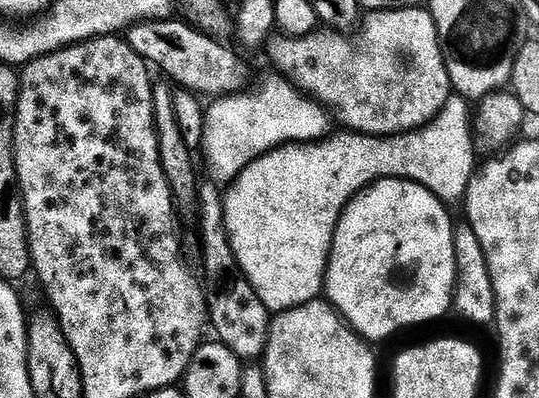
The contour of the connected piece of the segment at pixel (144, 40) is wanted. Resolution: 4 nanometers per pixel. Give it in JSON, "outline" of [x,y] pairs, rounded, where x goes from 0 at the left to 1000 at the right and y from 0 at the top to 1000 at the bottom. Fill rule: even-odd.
{"outline":[[[332,45],[315,50],[265,50],[236,73],[237,111],[284,173],[299,171],[302,188],[321,214],[373,231],[384,246],[427,241],[434,231],[455,229],[453,161],[423,121],[414,121],[406,98],[369,68],[354,70]],[[336,211],[336,216],[334,216]]]}

